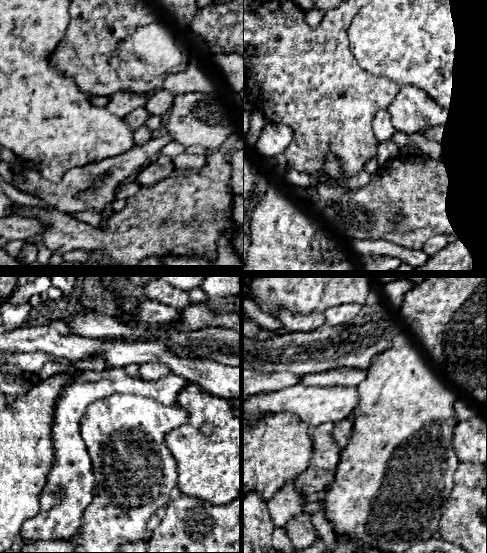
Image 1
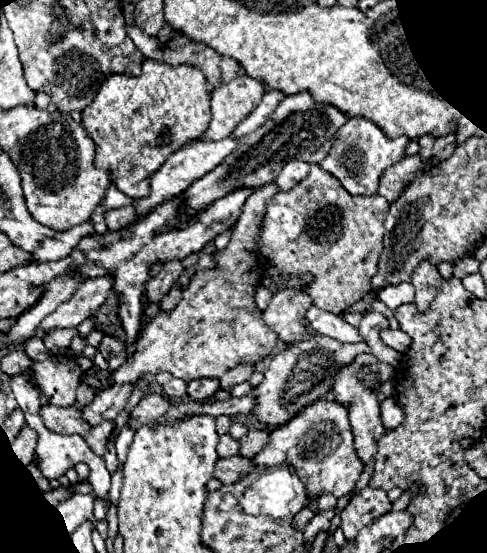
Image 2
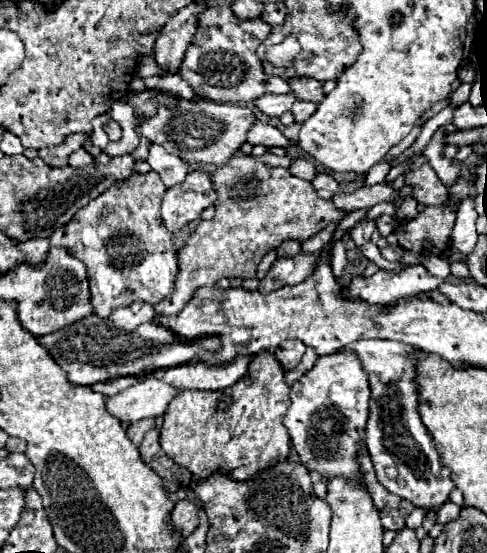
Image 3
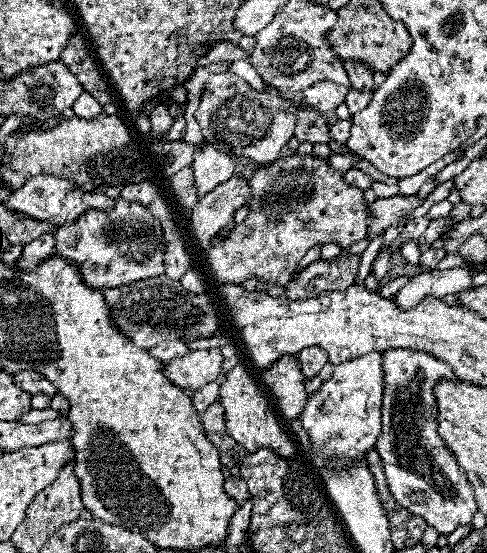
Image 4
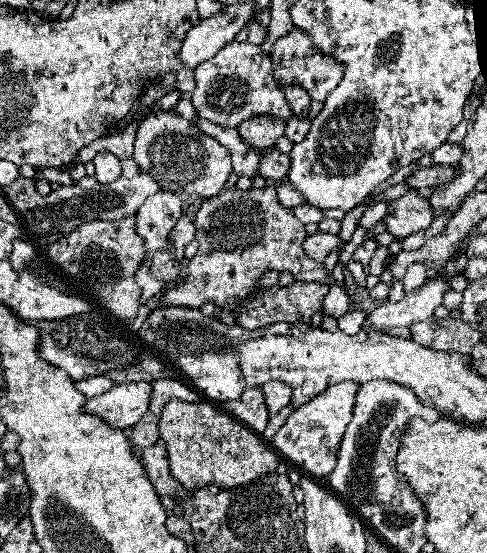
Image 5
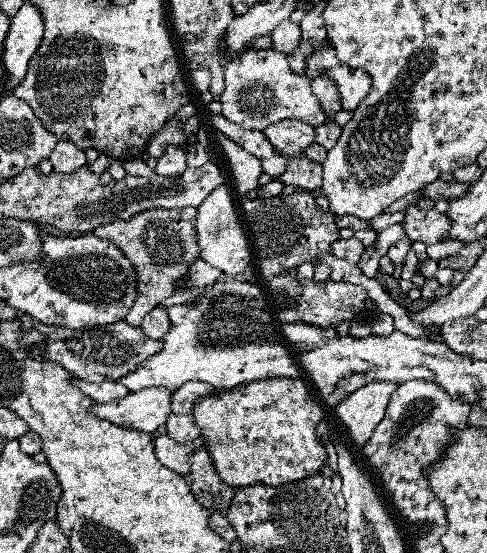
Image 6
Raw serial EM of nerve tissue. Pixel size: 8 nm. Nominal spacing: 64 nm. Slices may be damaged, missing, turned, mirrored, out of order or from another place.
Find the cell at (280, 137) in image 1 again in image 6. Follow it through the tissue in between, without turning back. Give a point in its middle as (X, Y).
(174, 162)

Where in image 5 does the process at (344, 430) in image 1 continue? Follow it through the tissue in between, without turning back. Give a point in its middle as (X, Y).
(146, 433)

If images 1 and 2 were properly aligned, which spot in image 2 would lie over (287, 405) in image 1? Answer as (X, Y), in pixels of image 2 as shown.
(205, 128)

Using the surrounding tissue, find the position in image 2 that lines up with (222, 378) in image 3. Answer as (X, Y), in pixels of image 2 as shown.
(177, 160)

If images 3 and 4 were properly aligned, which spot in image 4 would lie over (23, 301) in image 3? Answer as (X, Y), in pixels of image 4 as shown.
(93, 257)

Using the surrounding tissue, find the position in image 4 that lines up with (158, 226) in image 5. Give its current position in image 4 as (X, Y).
(206, 190)

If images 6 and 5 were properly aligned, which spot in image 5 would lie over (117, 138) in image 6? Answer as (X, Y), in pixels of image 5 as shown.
(54, 155)

